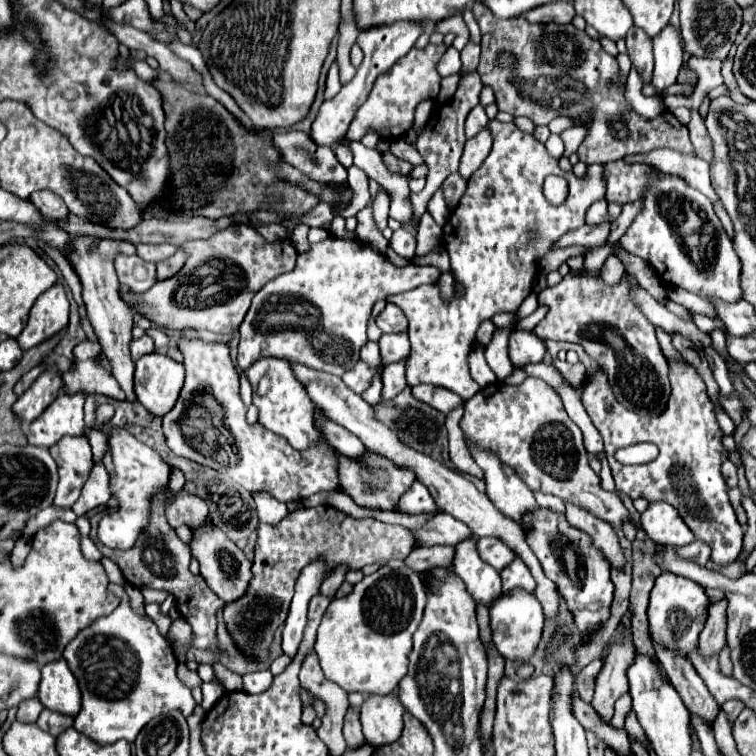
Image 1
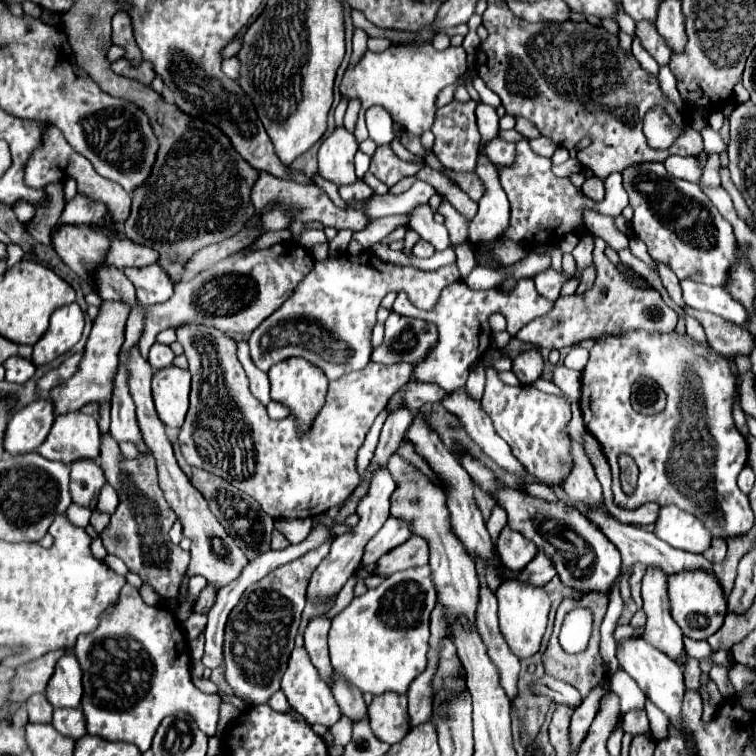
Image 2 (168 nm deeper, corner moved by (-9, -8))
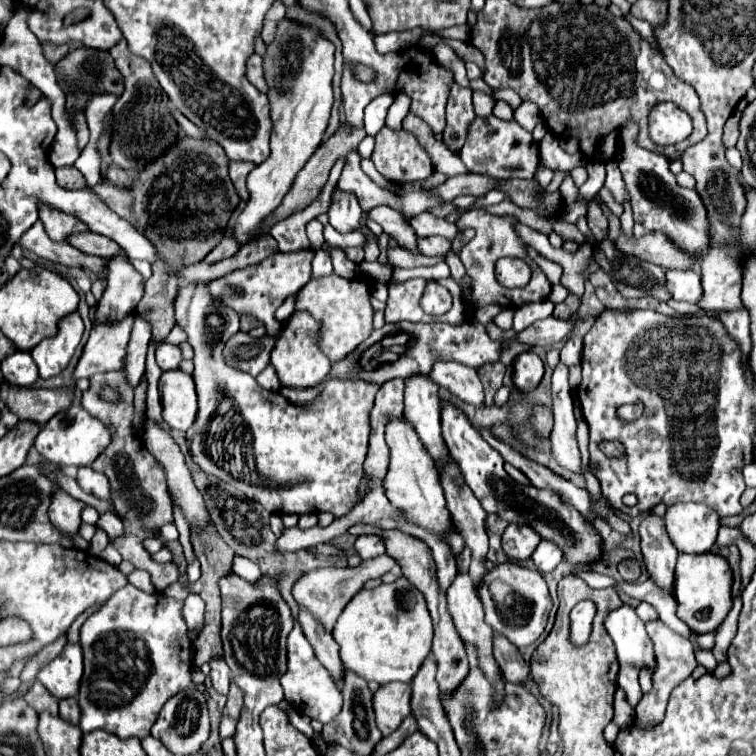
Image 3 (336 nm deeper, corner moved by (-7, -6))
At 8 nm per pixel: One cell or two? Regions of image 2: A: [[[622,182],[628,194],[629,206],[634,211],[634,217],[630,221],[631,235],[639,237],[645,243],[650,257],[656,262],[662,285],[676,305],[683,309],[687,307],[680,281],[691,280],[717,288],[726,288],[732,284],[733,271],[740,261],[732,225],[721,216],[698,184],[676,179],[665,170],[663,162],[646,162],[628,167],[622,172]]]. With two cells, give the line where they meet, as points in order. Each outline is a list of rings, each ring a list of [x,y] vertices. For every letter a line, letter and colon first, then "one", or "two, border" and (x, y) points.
A: two, border (656, 262), (665, 264), (679, 281)

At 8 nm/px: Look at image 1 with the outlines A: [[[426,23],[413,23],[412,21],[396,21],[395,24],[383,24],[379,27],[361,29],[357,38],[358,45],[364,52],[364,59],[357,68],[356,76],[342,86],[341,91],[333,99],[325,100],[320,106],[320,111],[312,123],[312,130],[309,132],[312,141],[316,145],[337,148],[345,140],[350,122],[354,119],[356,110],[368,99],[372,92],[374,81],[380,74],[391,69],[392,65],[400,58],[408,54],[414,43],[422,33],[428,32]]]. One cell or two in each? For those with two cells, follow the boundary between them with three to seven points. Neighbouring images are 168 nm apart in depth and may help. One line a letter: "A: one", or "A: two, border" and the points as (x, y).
A: one

